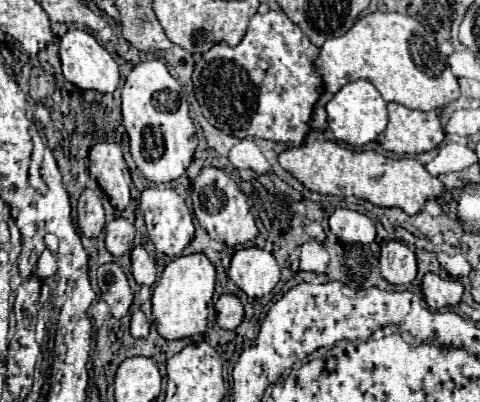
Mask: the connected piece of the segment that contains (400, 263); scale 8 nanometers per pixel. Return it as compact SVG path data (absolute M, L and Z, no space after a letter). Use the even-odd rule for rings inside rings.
M389 241L379 257L381 275L393 285L409 285L417 275L415 253L401 241Z

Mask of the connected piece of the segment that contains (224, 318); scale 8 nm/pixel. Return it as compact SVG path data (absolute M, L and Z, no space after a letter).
M221 295L215 303L215 311L221 329L235 329L243 321L243 305L235 295Z

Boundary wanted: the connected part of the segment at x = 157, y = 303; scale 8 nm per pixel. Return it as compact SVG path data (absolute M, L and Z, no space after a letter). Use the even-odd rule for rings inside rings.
M203 253L195 255L181 255L173 259L157 287L153 289L153 321L161 337L165 339L183 339L207 329L207 307L212 305L213 287L215 287L215 267Z

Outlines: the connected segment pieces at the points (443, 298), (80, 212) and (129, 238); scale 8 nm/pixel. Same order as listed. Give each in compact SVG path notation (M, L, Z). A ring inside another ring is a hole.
M427 273L421 283L423 297L429 309L443 309L447 305L457 305L463 295L463 285L453 279L441 279L435 273Z
M85 189L77 203L77 225L85 237L97 237L105 225L101 199L95 191Z
M113 219L105 227L105 245L107 251L115 257L121 257L123 253L131 251L135 237L135 227L127 219Z

